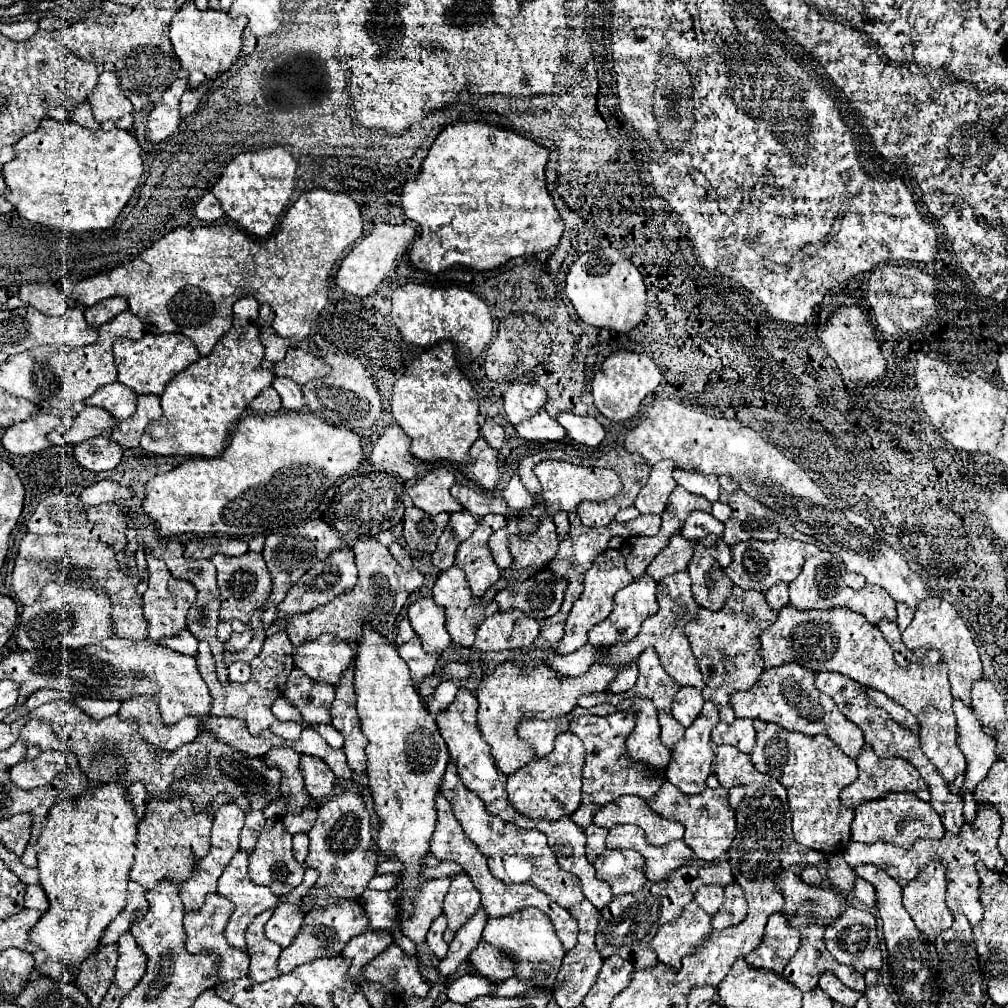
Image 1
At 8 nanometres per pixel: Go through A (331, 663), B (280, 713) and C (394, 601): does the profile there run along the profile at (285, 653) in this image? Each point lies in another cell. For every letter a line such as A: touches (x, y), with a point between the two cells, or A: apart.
A: touches (293, 660)
B: touches (273, 713)
C: touches (290, 641)

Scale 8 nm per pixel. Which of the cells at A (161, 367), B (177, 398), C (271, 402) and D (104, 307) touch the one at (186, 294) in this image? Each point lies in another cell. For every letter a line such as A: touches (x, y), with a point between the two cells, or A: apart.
A: touches (180, 333)
B: touches (232, 319)
C: apart
D: touches (109, 297)

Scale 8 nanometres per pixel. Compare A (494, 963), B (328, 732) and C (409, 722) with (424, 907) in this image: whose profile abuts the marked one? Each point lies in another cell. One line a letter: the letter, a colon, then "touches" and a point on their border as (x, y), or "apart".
A: apart
B: apart
C: touches (414, 897)

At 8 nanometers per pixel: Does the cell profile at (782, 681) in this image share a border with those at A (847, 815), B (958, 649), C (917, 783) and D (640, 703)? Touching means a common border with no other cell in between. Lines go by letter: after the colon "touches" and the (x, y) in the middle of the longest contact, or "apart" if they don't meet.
A: touches (812, 735)
B: apart
C: touches (860, 751)
D: apart

